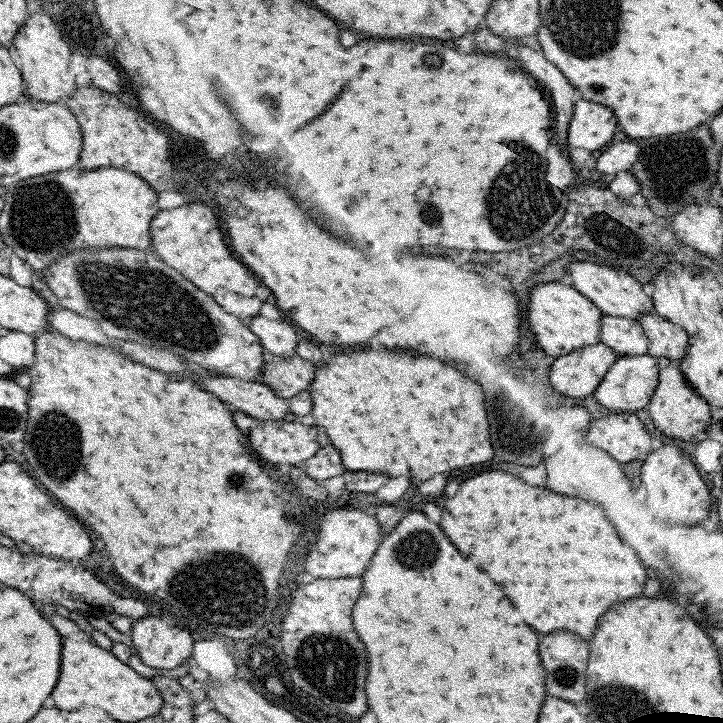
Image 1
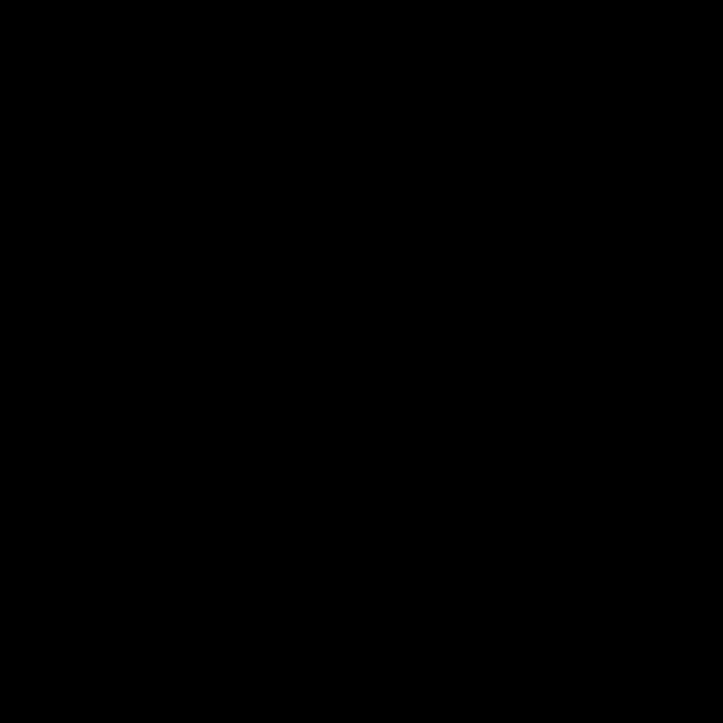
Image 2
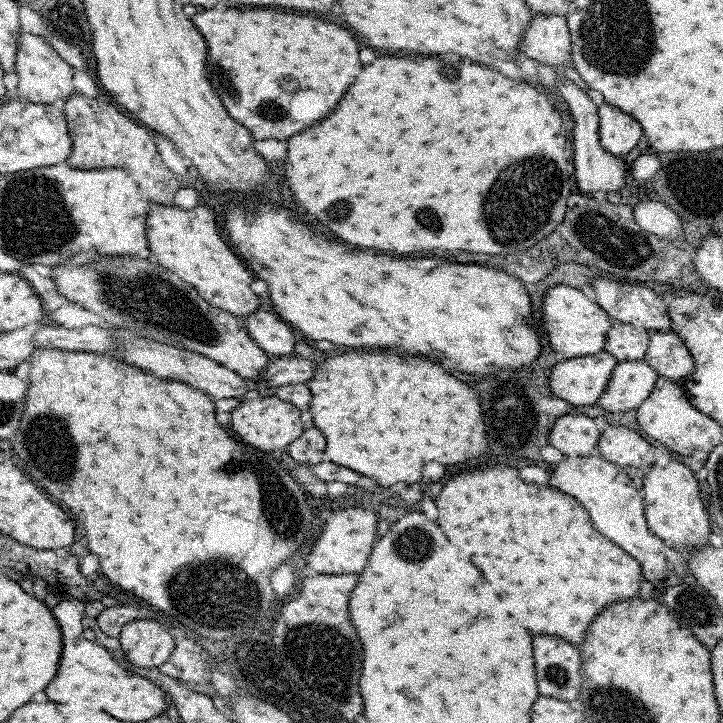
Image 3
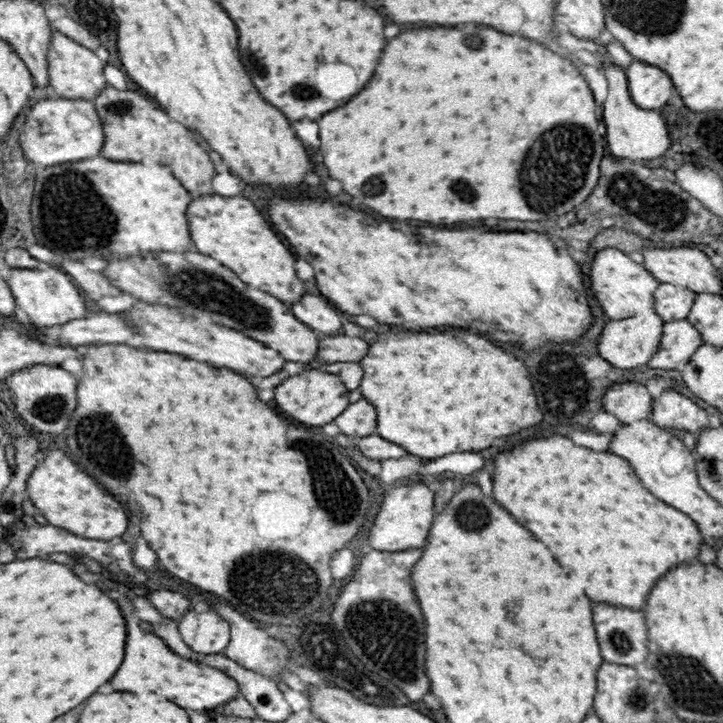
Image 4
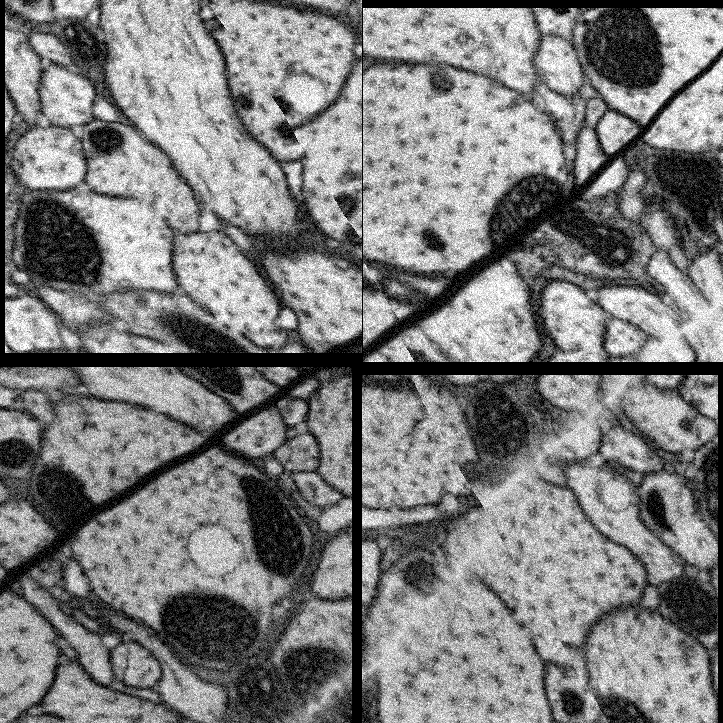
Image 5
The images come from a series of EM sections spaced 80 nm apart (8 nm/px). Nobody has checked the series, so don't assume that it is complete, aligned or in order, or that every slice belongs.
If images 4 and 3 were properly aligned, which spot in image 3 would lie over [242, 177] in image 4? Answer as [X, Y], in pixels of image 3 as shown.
[210, 196]

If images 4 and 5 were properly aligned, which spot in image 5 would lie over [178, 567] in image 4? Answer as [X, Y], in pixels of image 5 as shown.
[107, 592]

